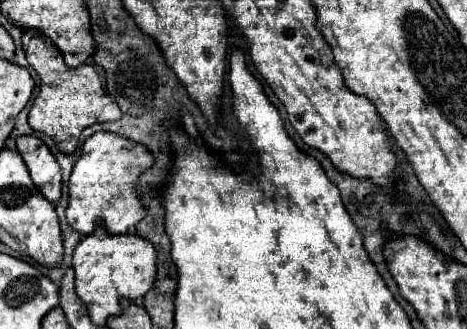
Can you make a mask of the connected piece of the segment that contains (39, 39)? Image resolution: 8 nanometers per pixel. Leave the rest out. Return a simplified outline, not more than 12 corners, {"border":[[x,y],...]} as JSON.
{"border":[[37,29],[23,51],[41,77],[29,125],[73,153],[83,129],[121,119],[95,63],[67,67]]}

